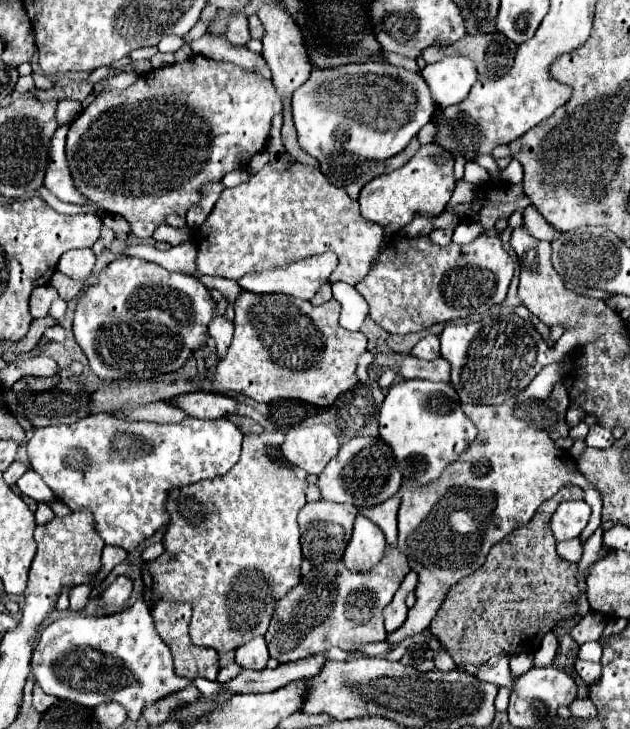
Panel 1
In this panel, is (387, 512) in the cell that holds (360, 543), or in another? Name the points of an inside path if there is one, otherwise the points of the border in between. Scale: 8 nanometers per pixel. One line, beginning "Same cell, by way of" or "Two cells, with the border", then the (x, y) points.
Two cells, with the border (360, 513), (381, 528), (385, 535), (387, 548)

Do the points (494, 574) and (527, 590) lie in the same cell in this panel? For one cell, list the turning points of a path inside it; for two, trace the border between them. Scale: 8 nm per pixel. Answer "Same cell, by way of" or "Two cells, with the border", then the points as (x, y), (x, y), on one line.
Same cell, by way of (517, 586)

